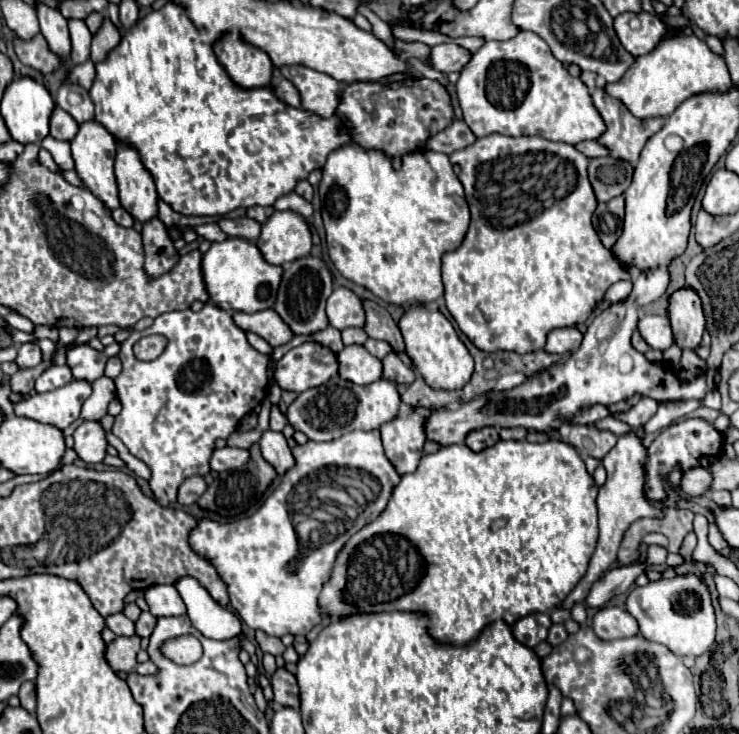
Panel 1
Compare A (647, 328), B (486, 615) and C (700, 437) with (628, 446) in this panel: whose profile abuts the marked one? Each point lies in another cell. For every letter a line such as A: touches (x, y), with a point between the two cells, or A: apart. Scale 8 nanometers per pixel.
A: apart
B: touches (593, 550)
C: touches (643, 476)

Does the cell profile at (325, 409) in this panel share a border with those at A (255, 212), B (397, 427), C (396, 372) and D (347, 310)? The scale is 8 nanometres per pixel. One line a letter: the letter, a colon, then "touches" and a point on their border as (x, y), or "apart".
A: apart
B: touches (386, 421)
C: touches (389, 380)
D: apart

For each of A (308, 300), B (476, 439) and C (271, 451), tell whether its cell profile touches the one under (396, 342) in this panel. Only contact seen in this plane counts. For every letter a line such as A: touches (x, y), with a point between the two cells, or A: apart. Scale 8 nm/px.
A: apart
B: apart
C: apart

